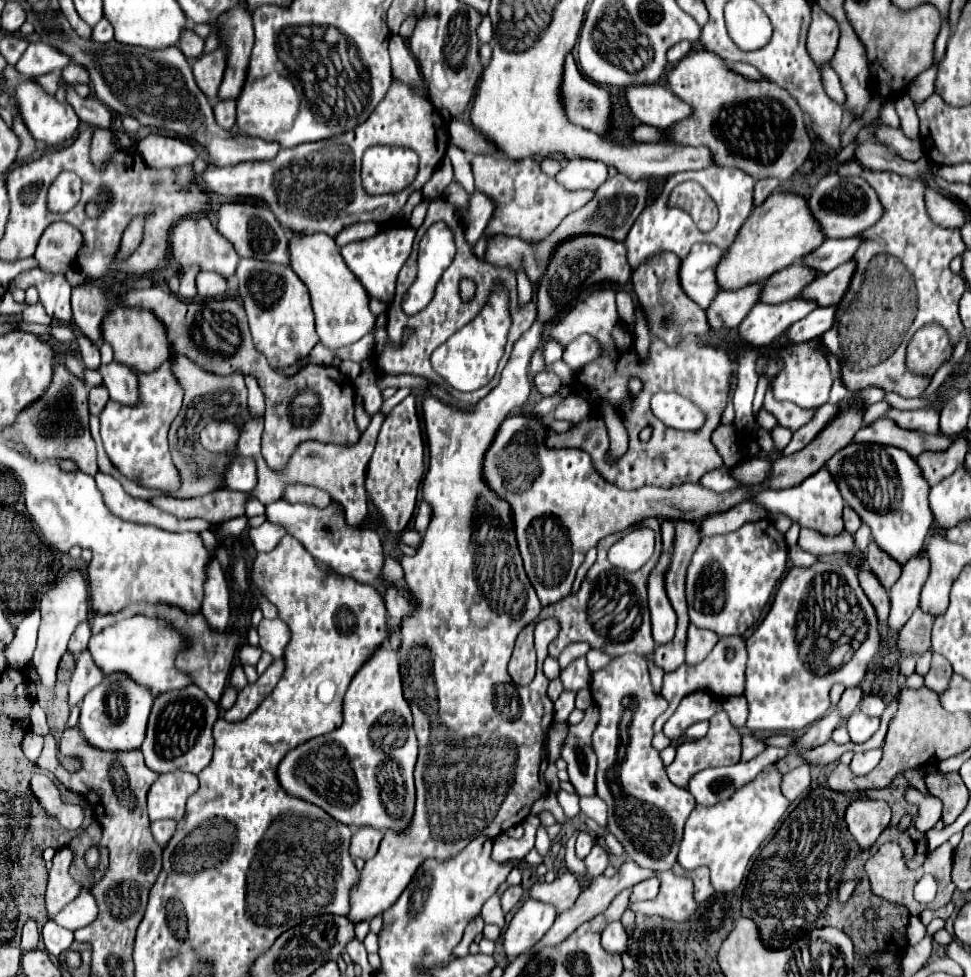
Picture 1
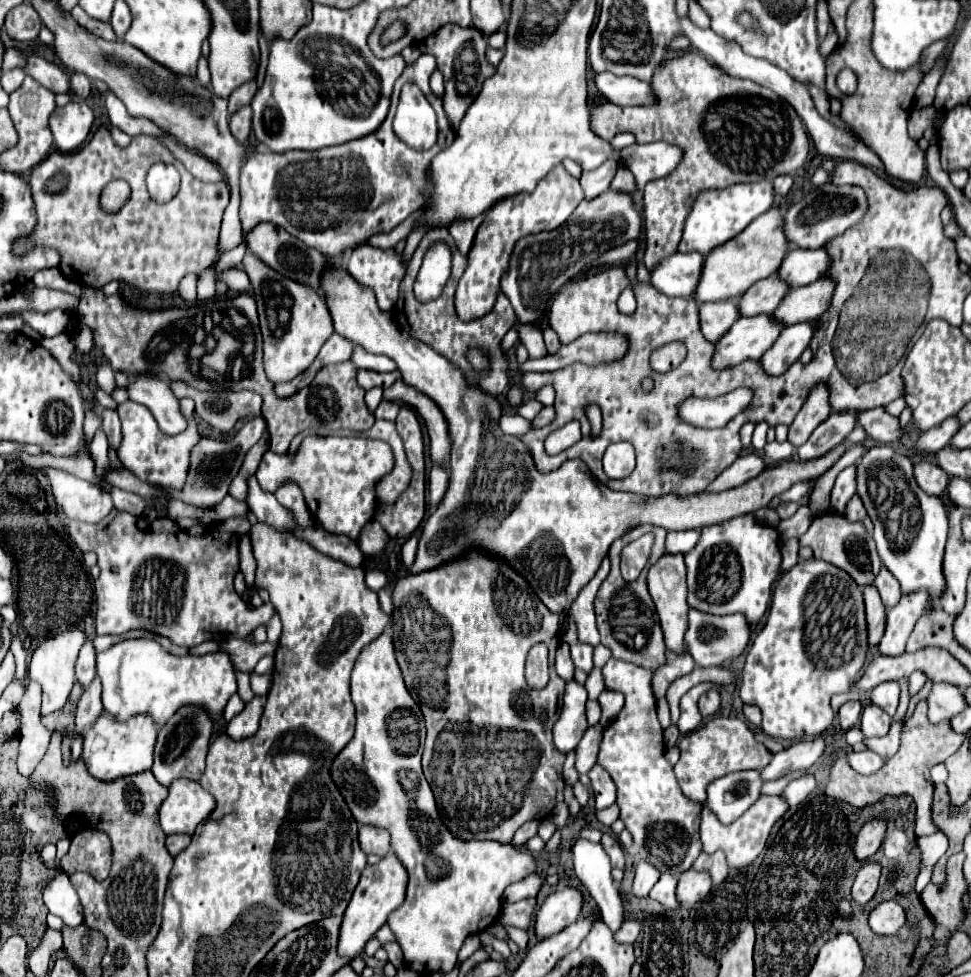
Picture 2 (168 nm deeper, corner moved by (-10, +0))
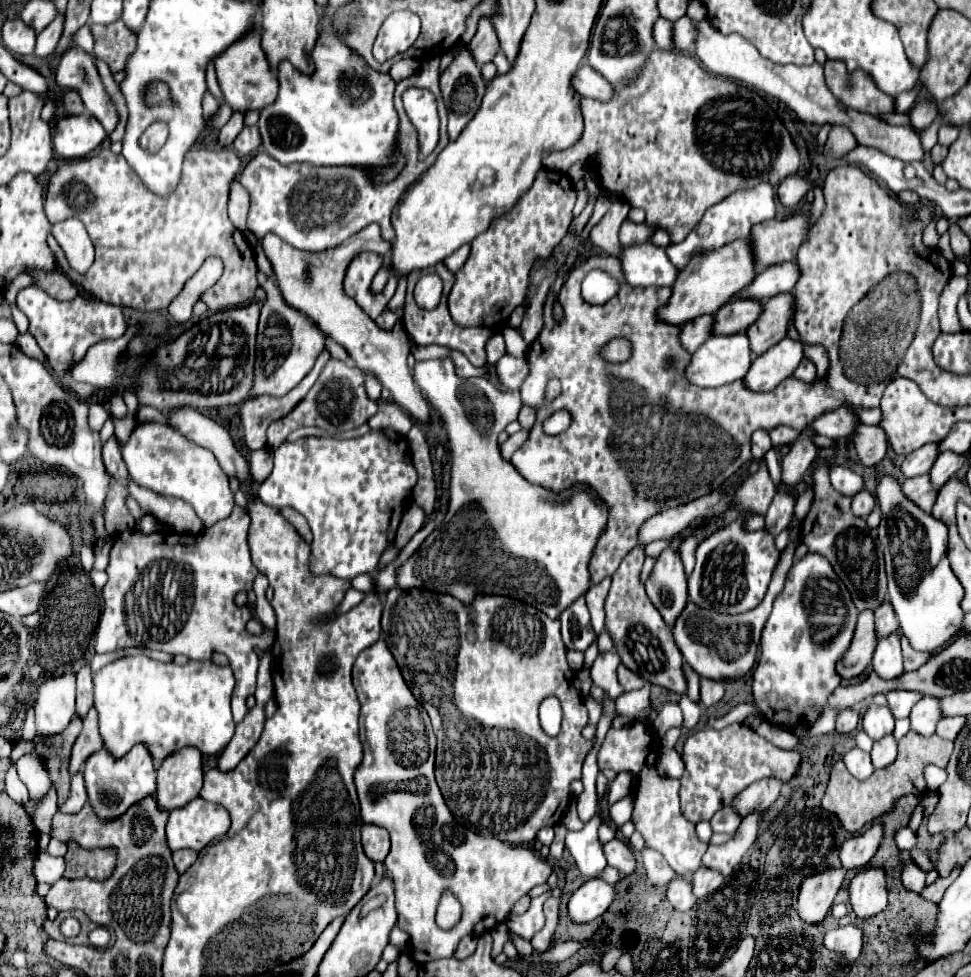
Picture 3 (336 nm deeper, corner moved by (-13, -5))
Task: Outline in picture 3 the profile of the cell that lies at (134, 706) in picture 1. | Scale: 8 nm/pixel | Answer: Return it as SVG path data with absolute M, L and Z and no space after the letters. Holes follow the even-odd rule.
M142 744L134 746L120 760L110 756L104 748L92 754L84 764L84 780L86 780L86 790L88 790L88 802L92 804L92 810L98 814L102 822L120 818L120 814L124 814L128 806L134 806L136 802L156 792L156 768L152 764L150 752Z

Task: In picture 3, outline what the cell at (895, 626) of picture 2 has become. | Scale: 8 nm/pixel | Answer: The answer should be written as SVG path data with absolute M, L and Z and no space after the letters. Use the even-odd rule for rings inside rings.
M890 634L888 638L878 640L872 670L886 680L892 680L902 674L902 650L900 650L900 634Z

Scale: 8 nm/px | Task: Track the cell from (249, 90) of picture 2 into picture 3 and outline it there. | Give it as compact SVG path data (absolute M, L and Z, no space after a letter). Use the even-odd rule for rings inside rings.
M234 112L234 116L230 118L230 122L220 130L220 134L218 134L218 144L220 146L230 146L234 140L236 140L236 136L240 134L240 130L244 128L244 114L240 114L240 112Z

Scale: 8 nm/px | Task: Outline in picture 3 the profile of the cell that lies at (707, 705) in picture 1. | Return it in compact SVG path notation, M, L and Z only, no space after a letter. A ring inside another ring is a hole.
M702 678L702 682L700 682L700 700L702 700L702 704L704 704L706 708L712 706L712 704L716 704L722 696L724 696L724 686L722 686L722 682Z

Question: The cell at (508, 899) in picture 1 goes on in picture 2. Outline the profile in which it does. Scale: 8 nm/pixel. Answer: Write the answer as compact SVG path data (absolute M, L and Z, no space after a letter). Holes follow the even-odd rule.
M533 897L521 899L521 901L511 903L511 905L505 905L505 909L503 909L503 921L509 923L509 925L527 929L529 921L531 921L531 915L535 913L535 905L537 903L535 903Z

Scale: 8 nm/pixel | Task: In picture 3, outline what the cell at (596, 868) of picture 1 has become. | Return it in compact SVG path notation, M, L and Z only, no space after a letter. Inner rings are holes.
M618 838L610 840L604 844L604 854L608 858L608 864L614 866L616 870L620 870L622 874L632 874L636 868L636 860L634 854L630 850L630 846Z

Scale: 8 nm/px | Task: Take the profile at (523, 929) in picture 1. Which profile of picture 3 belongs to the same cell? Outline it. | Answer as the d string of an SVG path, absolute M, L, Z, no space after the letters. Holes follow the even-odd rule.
M602 878L588 880L572 894L568 902L568 914L576 924L592 922L594 918L602 916L608 910L614 896L616 896L614 884L608 884Z

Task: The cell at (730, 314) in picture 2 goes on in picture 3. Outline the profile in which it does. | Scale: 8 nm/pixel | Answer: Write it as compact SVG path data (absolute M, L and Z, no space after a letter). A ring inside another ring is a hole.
M700 316L692 322L686 322L680 328L680 344L690 354L696 352L712 334L712 316Z

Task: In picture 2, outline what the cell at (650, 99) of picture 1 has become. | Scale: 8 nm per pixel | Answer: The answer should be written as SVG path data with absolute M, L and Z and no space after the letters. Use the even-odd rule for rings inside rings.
M599 73L595 77L597 89L611 103L617 105L657 105L651 83L637 81L635 77L617 77L613 73Z

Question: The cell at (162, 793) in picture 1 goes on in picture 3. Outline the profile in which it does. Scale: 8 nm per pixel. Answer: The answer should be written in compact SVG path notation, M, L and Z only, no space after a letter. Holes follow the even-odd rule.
M196 798L186 806L172 810L166 826L168 846L172 852L190 848L200 852L212 840L222 838L228 832L230 816L220 804Z

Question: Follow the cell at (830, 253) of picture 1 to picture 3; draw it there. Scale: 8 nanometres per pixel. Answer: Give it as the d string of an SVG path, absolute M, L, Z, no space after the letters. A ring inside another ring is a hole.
M784 262L784 264L774 264L756 274L756 278L740 290L740 294L734 294L732 300L748 298L754 302L760 302L764 298L770 298L780 292L792 292L794 284L800 278L800 270L796 262Z

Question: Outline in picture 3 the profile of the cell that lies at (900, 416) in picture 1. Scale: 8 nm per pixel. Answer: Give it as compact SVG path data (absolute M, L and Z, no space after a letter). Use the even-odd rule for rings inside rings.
M838 406L836 410L828 410L820 414L820 418L816 418L816 422L810 422L808 428L820 436L838 440L838 438L852 436L854 424L858 424L858 420L846 408Z

